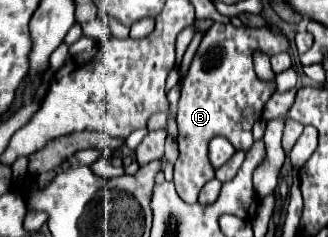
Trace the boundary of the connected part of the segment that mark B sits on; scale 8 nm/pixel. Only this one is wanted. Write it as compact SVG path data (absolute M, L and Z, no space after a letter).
M213 24L187 70L181 78L181 98L177 104L179 126L179 158L173 168L173 182L177 194L193 204L205 182L215 178L215 172L207 158L207 144L213 136L225 136L237 150L249 150L253 146L253 124L261 118L265 102L277 92L275 82L257 78L253 70L253 50L261 48L269 56L289 48L289 40L267 27L235 27L233 24Z

